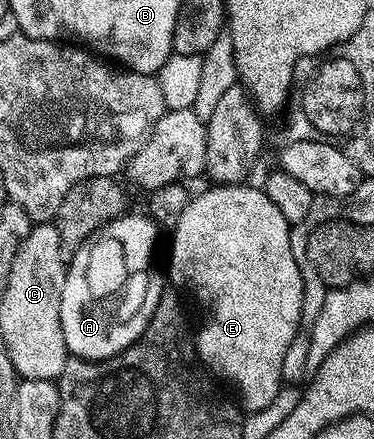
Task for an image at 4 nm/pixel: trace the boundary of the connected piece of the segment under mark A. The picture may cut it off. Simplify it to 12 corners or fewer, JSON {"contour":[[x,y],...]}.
{"contour":[[110,219],[70,256],[61,333],[77,359],[141,337],[165,290],[161,227]]}

